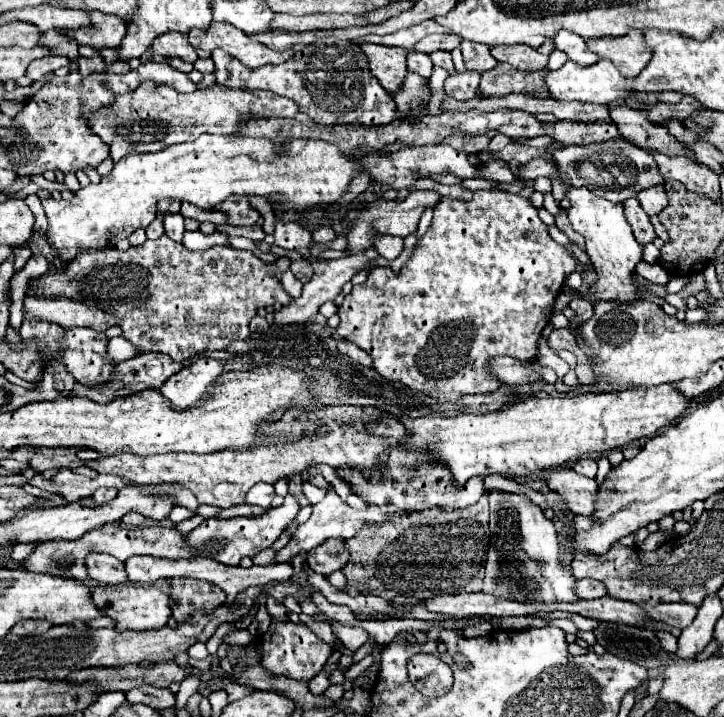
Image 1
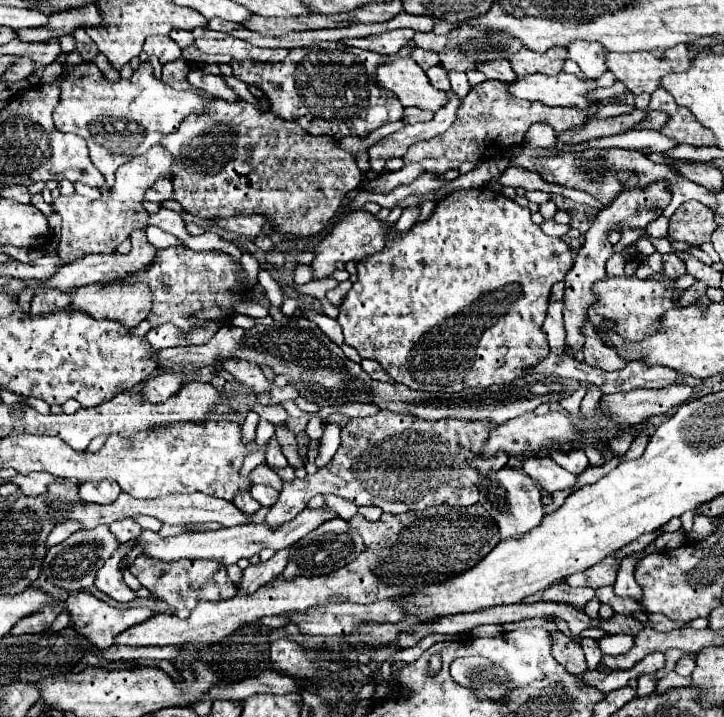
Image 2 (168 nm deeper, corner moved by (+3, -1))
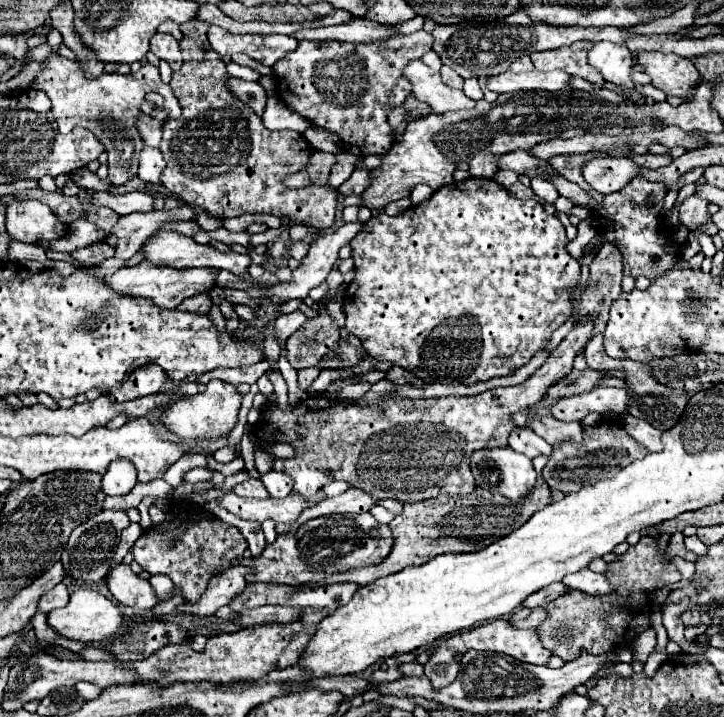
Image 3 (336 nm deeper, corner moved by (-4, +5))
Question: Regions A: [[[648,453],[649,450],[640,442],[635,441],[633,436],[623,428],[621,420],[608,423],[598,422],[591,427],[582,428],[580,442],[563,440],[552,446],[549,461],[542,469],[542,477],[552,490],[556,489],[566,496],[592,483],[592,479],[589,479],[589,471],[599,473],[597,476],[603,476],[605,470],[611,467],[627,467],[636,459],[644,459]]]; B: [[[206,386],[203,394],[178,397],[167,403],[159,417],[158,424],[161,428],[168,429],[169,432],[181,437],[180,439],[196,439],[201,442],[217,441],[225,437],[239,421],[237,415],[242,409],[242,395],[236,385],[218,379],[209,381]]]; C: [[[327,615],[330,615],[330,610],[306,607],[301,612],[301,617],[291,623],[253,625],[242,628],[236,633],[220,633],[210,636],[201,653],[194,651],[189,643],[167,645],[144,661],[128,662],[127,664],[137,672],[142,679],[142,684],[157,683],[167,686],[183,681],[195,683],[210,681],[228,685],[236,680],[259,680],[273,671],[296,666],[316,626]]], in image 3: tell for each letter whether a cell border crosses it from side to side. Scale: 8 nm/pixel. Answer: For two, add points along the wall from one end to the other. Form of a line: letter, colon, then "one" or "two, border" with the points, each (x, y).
A: one
B: one
C: one

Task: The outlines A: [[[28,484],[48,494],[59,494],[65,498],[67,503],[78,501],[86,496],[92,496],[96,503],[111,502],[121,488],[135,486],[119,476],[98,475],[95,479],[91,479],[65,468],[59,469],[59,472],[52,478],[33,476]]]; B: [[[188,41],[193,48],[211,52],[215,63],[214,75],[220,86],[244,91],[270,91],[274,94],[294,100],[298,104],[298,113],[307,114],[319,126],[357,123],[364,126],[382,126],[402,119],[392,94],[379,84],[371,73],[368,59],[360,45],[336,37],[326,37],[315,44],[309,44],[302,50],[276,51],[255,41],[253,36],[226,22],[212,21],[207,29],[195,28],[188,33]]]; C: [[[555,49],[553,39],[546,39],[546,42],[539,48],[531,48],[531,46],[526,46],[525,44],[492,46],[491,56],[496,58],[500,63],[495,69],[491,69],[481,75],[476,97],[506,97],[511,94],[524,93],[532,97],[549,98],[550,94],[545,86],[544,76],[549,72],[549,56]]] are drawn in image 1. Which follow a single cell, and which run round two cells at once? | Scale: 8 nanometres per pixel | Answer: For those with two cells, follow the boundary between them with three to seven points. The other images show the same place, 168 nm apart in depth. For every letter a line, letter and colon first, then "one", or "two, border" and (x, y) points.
A: two, border (117, 491), (111, 486), (100, 486), (92, 495)
B: two, border (294, 51), (285, 61), (266, 63), (258, 67), (248, 67), (220, 48), (211, 53)
C: two, border (500, 63), (506, 62), (512, 67), (522, 70), (547, 69)

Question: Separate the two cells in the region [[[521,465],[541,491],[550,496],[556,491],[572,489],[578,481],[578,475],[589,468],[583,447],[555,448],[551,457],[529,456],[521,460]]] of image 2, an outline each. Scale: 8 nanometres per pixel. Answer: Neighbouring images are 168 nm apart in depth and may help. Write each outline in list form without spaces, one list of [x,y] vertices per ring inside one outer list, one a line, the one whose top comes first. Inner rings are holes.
[[[570,447],[568,449],[555,448],[551,452],[551,459],[557,465],[566,469],[566,471],[570,471],[570,473],[574,473],[576,476],[584,473],[589,468],[588,457],[585,455],[583,447]]]
[[[529,456],[521,460],[522,470],[547,495],[554,495],[556,491],[572,489],[578,481],[578,476],[557,465],[551,457]]]

